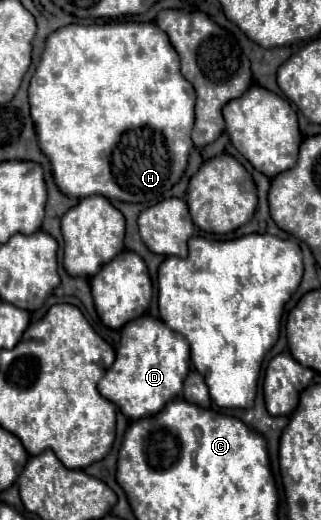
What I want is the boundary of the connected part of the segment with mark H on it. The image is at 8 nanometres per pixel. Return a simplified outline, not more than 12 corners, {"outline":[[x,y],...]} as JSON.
{"outline":[[155,23],[69,25],[29,85],[65,195],[165,199],[195,89]]}

